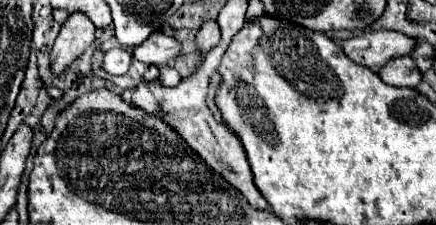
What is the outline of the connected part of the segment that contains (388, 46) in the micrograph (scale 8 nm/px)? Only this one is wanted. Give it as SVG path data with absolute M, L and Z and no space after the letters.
M371 31L359 37L343 39L339 45L351 61L369 69L377 69L393 57L409 55L415 47L415 41L395 31Z

